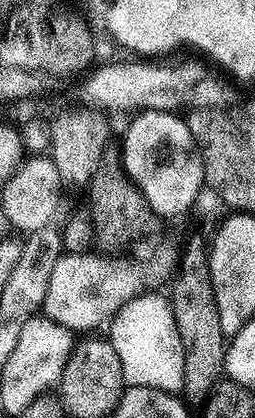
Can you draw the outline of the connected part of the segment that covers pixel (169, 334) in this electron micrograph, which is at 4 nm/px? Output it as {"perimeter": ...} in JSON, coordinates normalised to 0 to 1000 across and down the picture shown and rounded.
{"perimeter":[[[561,699],[463,739],[427,773],[424,806],[471,852],[482,907],[506,921],[639,933],[694,945],[722,926],[729,844],[690,785],[690,756],[667,715],[635,699]]]}

